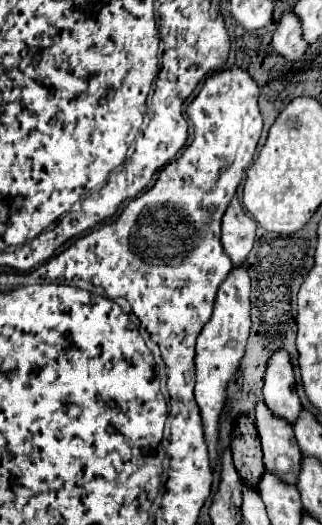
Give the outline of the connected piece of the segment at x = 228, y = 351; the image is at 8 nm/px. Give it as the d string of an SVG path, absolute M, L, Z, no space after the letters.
M239 266L239 268L233 268L231 274L227 274L223 284L219 286L213 316L207 322L207 326L201 330L197 338L197 348L195 348L195 372L197 372L195 398L203 416L203 428L205 428L205 440L209 446L211 466L217 460L219 414L223 410L225 390L227 390L231 376L239 368L239 360L243 358L245 344L249 338L249 328L251 328L251 282L249 282L247 270Z

